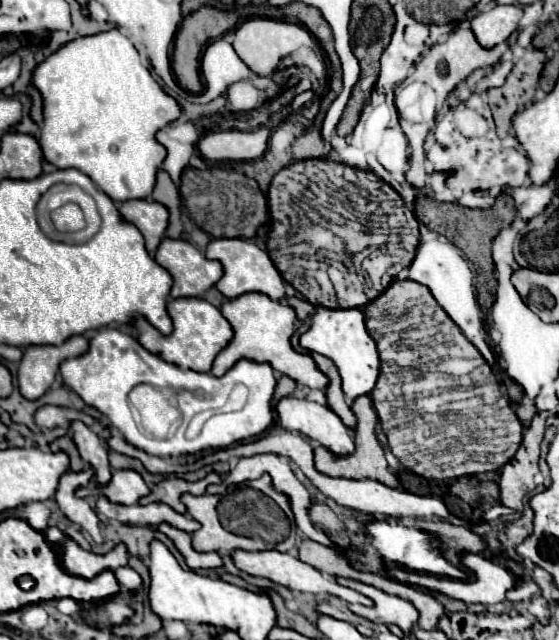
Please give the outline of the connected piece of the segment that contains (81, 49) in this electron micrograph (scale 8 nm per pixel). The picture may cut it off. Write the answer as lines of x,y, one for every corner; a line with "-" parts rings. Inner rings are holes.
117,29
77,37
61,45
33,69
33,85
43,99
43,131
39,137
43,157
59,167
73,167
89,175
97,189
113,201
147,199
155,187
155,175
167,157
167,149
155,139
157,131
181,117
179,103
161,89
149,69
141,63
133,43

